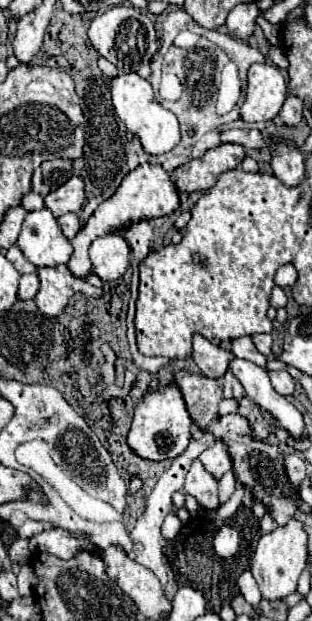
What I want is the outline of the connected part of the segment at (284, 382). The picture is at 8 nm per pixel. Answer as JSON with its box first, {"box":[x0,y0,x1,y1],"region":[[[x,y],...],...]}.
{"box":[269,371,295,397],"region":[[[269,371],[269,377],[271,377],[271,383],[277,393],[281,393],[285,397],[295,393],[295,381],[287,371]]]}

